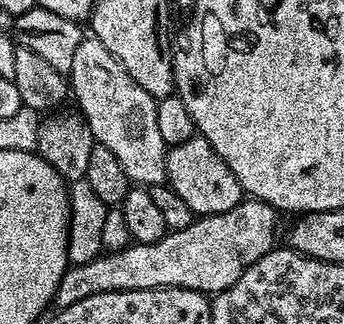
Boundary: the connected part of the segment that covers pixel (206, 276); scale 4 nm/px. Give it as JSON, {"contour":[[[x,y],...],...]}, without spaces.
{"contour":[[[242,200],[230,212],[205,214],[197,217],[190,228],[169,230],[162,240],[154,244],[141,242],[128,245],[123,250],[116,250],[107,256],[99,256],[81,266],[69,265],[56,289],[54,299],[57,307],[63,308],[70,304],[78,304],[78,300],[86,300],[86,296],[94,296],[98,292],[114,292],[115,290],[145,290],[146,288],[170,288],[181,286],[191,290],[201,290],[206,295],[215,296],[230,288],[242,276],[250,264],[262,260],[277,245],[276,218],[278,211],[270,204],[255,200]]]}

